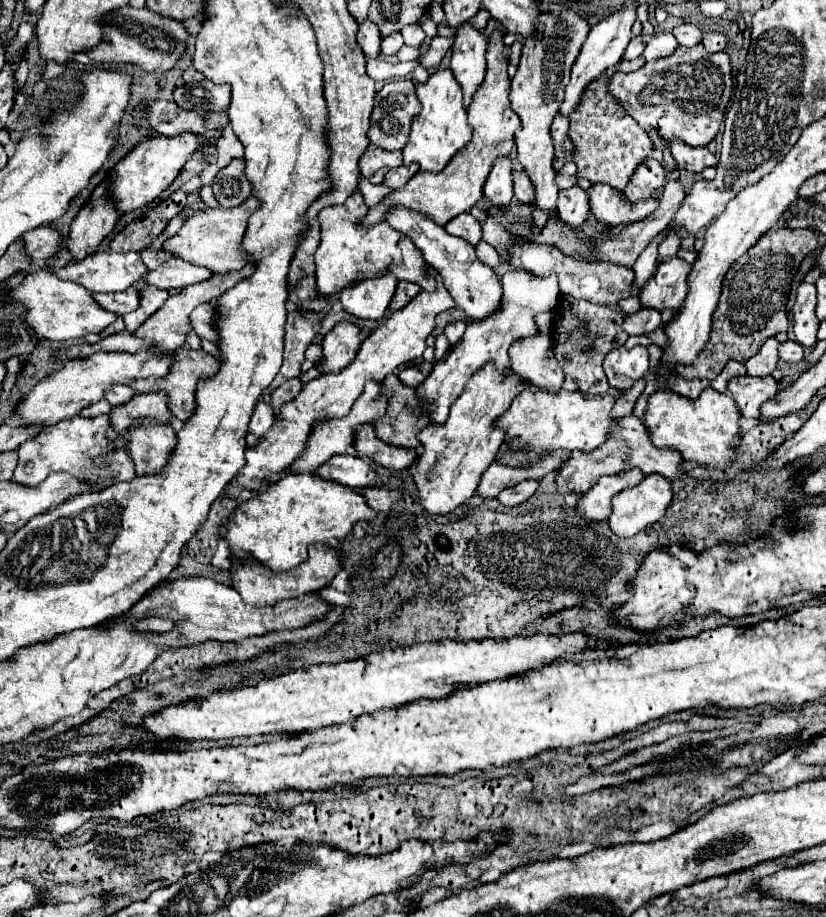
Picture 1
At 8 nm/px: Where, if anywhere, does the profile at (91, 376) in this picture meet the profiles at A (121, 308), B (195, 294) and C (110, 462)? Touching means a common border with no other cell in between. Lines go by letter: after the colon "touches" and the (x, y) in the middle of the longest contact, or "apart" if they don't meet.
A: apart
B: touches (104, 351)
C: touches (60, 421)

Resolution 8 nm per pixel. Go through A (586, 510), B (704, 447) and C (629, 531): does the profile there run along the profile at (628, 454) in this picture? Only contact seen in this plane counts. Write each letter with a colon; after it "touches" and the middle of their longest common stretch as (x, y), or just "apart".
A: touches (605, 475)
B: touches (655, 445)
C: touches (659, 472)

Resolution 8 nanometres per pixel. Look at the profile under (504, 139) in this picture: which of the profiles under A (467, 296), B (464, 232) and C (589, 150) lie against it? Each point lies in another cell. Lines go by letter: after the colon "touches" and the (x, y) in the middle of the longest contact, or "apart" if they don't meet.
A: touches (420, 213)
B: touches (454, 217)
C: apart

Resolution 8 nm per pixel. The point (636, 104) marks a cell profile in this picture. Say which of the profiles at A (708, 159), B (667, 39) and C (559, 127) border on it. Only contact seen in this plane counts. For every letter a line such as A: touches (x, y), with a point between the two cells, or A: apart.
A: touches (686, 144)
B: touches (666, 56)
C: apart

